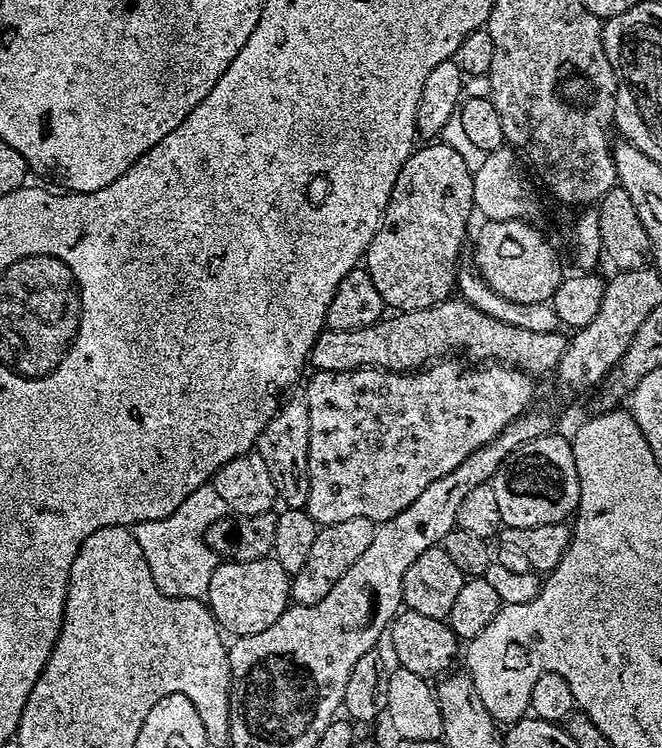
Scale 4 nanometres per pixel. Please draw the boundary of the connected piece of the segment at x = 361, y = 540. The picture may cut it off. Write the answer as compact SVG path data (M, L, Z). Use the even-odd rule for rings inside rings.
M349 518L346 522L334 522L323 525L314 538L314 546L306 557L306 566L294 573L290 580L290 600L292 604L313 604L322 602L330 590L334 590L334 582L362 558L362 553L374 542L377 521L370 518Z

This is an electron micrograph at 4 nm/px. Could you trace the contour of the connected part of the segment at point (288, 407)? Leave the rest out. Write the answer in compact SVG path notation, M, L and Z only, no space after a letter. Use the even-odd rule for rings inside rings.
M293 391L288 401L281 403L270 418L268 425L256 440L255 452L266 462L266 470L274 481L277 499L283 507L292 509L305 509L309 498L308 455L310 454L310 406L307 395L303 391Z

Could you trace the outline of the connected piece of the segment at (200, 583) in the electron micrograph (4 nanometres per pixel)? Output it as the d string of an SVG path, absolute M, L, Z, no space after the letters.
M207 483L194 490L190 498L186 498L186 502L174 510L174 514L161 520L147 520L131 525L134 538L142 550L142 558L146 558L146 566L154 578L154 586L158 586L164 596L195 600L207 597L210 574L214 574L218 557L215 550L204 541L204 531L228 515L226 502L222 502L211 483Z

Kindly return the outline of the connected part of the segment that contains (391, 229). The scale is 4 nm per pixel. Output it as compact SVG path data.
M428 142L423 146L417 147L415 151L413 151L412 156L406 158L406 162L398 174L398 182L394 182L394 190L390 194L390 202L386 206L382 222L370 242L368 251L365 252L362 257L363 267L368 269L370 278L374 282L374 287L378 289L378 294L382 294L385 305L396 312L413 312L414 310L422 310L423 308L440 304L442 301L449 299L457 287L457 271L462 264L460 251L464 248L464 239L468 236L468 223L471 222L472 216L474 217L474 209L476 206L474 202L474 172L470 164L468 168L468 160L459 150L459 147L443 142Z

